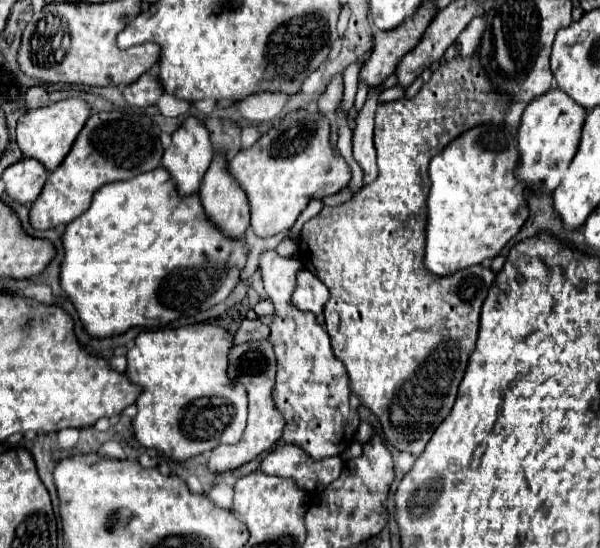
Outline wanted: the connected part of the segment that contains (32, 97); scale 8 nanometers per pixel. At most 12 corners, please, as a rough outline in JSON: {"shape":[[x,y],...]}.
{"shape":[[43,87],[27,91],[27,107],[39,109],[49,105],[47,91]]}

